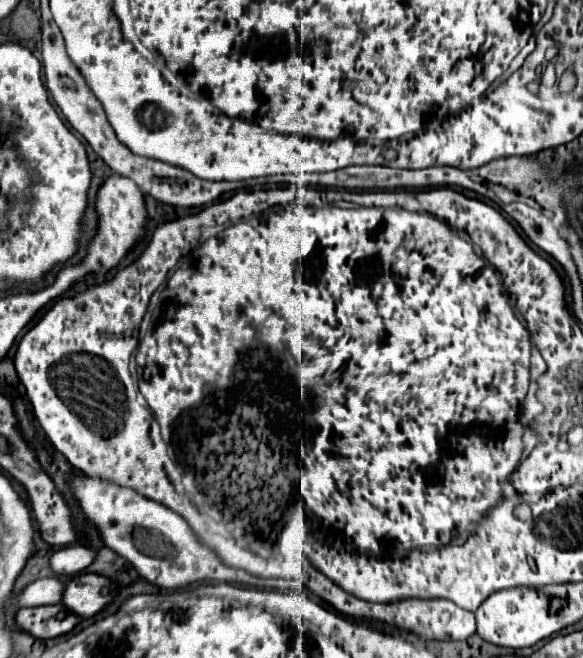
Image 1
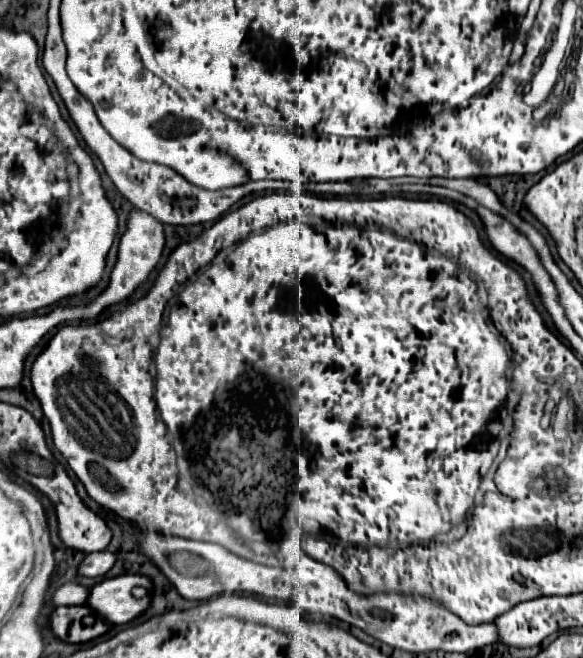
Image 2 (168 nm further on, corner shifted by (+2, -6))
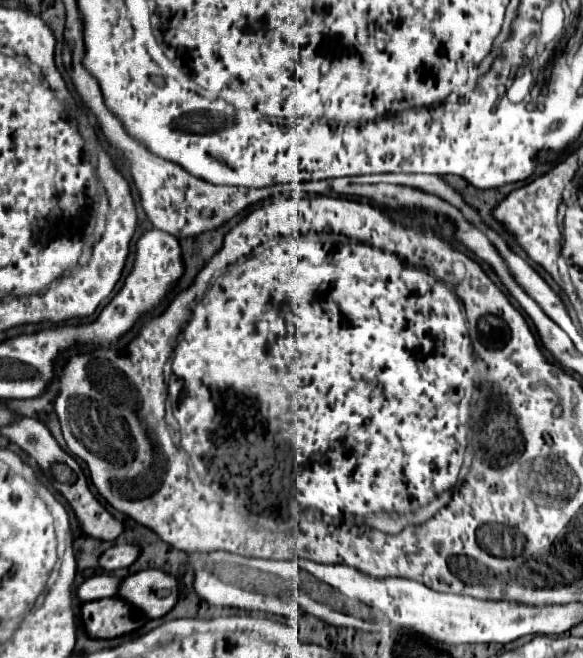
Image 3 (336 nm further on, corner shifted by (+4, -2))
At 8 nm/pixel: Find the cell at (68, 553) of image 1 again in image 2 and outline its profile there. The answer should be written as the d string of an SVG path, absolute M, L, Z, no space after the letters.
M103 550L103 552L91 552L87 554L85 562L79 566L79 572L83 576L89 576L89 578L95 578L95 576L105 576L113 564L115 564L115 554Z

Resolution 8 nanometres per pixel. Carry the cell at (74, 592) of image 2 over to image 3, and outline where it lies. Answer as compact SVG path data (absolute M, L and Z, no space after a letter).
M97 574L97 576L87 578L83 584L79 584L77 590L75 590L75 596L79 600L83 600L83 602L111 598L115 594L115 590L117 590L117 582L119 582L119 578L115 578L115 576Z

